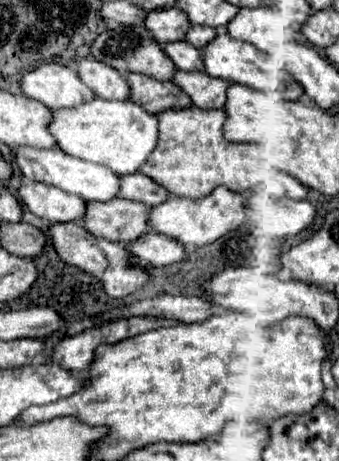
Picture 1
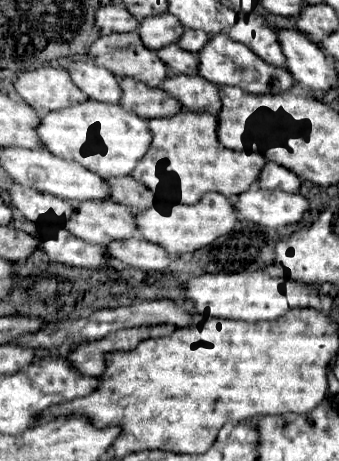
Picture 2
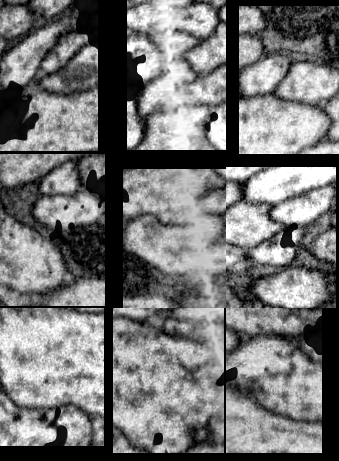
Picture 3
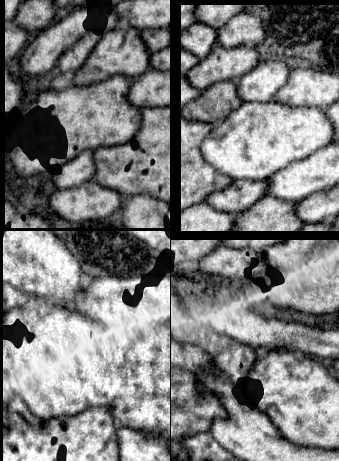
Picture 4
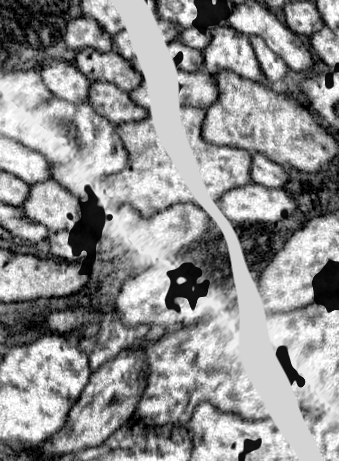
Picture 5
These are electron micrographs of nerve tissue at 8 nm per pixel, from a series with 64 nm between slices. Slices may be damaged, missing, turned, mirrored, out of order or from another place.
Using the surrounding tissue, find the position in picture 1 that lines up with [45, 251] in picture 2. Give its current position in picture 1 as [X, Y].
[46, 245]

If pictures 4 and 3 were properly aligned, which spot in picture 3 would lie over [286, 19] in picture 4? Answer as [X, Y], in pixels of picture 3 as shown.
[293, 10]

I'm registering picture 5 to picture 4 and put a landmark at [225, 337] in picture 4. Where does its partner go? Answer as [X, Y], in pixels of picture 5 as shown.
[101, 330]

